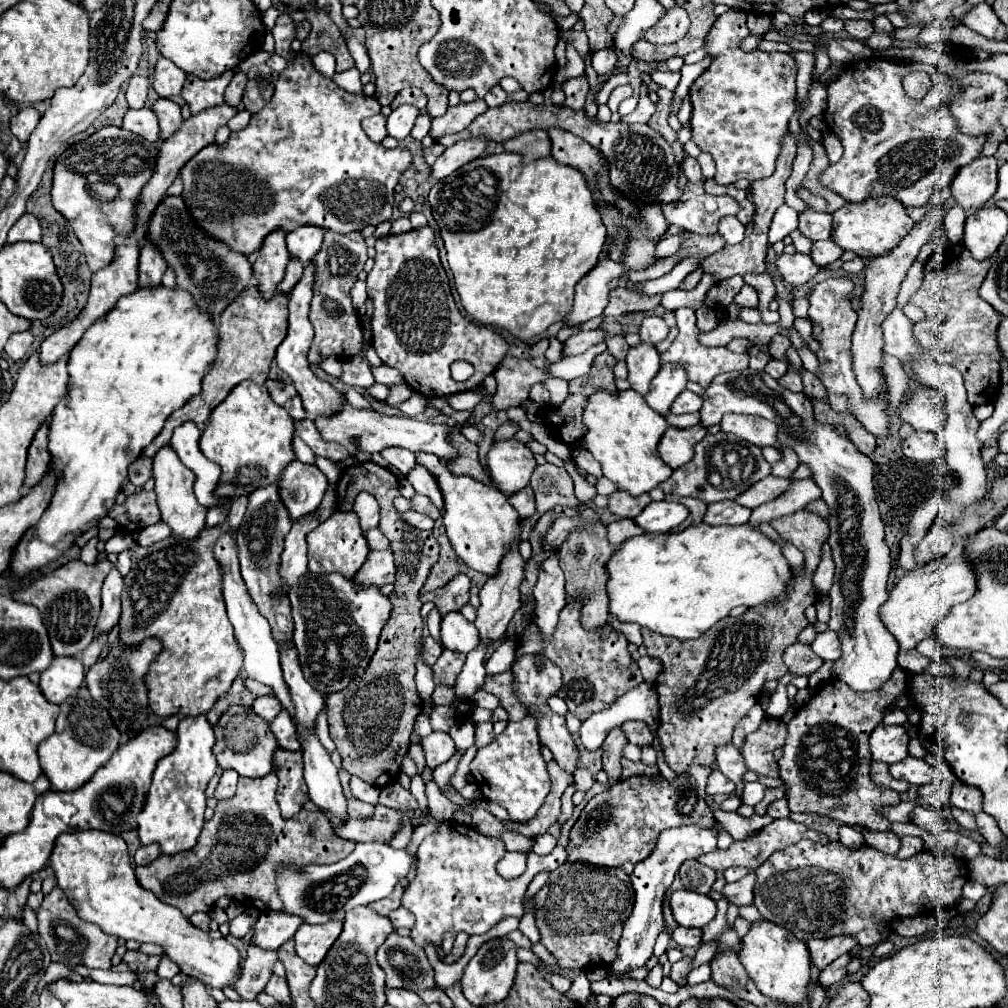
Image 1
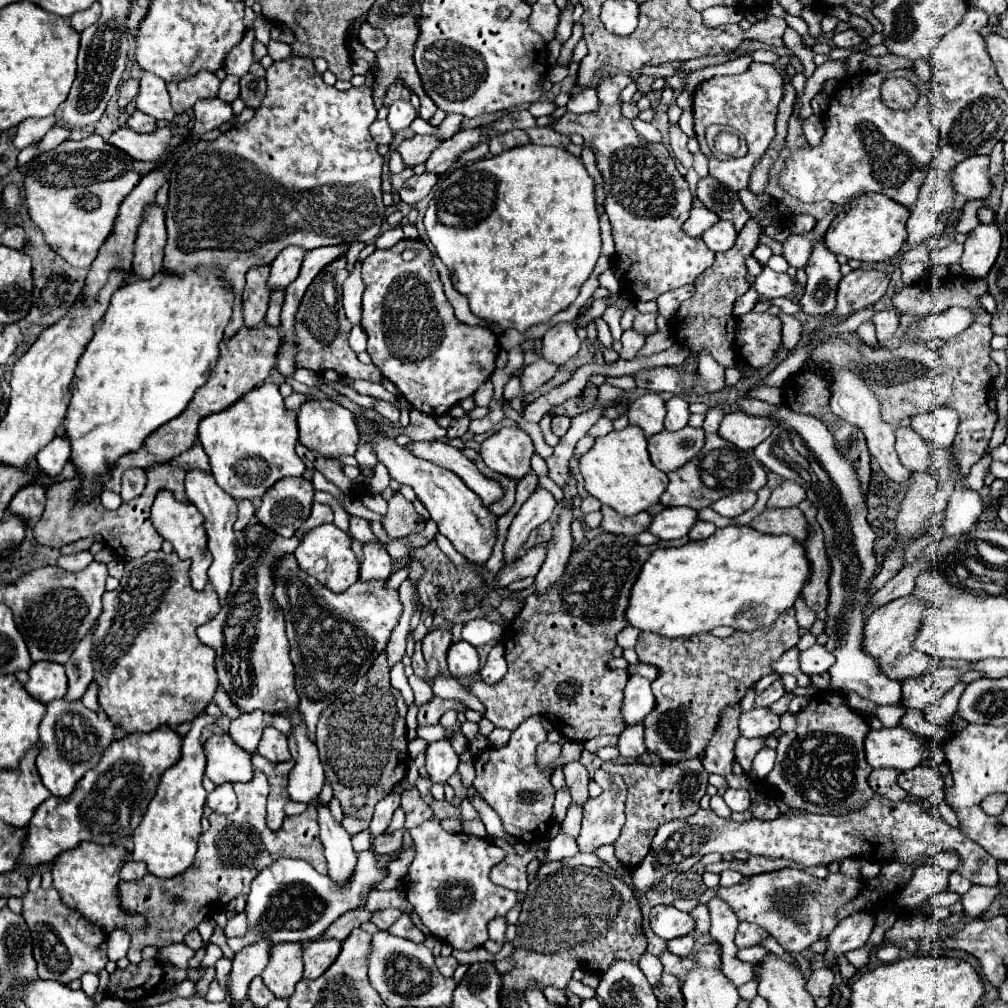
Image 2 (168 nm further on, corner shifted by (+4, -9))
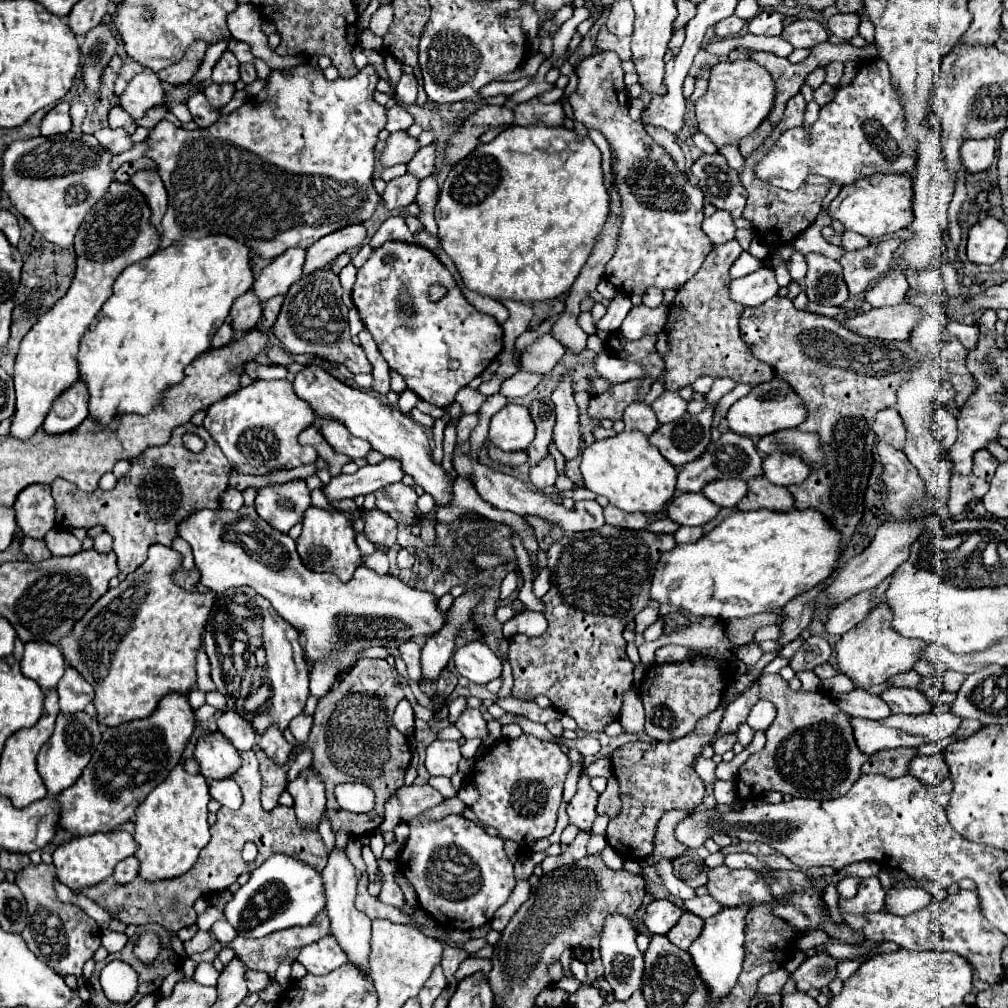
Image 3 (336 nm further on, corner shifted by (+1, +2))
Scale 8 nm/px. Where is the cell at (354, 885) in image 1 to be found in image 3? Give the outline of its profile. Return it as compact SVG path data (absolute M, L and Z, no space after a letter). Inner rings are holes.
M272 854L262 866L258 866L250 880L240 886L234 898L228 902L224 916L234 926L238 936L262 938L270 932L310 926L318 912L324 910L324 882L318 870L306 866L298 858L288 858L288 854Z

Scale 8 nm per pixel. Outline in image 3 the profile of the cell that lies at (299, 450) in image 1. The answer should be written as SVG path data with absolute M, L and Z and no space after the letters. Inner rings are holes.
M458 478L456 484L454 484L454 502L450 508L440 508L438 510L438 522L442 524L452 524L456 522L458 518L470 514L470 512L478 512L482 514L484 518L488 520L494 520L494 522L500 522L500 524L506 524L510 526L512 530L516 530L522 538L522 544L524 548L528 550L530 554L530 562L532 562L532 568L536 568L536 552L538 552L538 542L532 534L532 530L526 526L524 518L518 518L514 516L512 512L504 512L504 510L496 510L492 504L484 502L474 486L466 480L466 478Z

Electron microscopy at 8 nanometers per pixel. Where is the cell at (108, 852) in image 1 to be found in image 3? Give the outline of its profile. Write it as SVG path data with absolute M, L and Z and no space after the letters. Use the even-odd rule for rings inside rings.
M124 830L96 832L96 834L90 834L90 836L82 836L82 838L72 838L70 842L58 846L56 852L52 854L52 858L54 858L56 872L58 872L58 880L72 890L82 890L82 888L88 888L88 886L96 886L104 878L112 876L114 866L120 860L132 856L136 852L136 848L138 848L136 840Z

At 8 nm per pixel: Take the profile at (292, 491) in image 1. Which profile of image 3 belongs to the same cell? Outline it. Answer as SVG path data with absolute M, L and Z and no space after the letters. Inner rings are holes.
M290 480L286 484L260 488L254 500L258 516L280 532L288 532L294 524L302 522L310 504L312 498L304 480Z

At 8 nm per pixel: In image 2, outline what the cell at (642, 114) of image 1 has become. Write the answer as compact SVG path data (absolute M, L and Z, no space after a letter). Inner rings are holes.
M633 119L633 127L635 127L635 131L637 131L639 135L643 135L647 141L651 141L651 143L661 141L661 133L659 133L651 123L645 123L645 121L641 121L641 119Z

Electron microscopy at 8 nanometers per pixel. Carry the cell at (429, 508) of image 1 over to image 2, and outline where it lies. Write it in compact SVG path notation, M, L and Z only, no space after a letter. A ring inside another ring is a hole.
M395 493L387 501L387 513L383 515L381 523L393 539L407 537L411 533L421 533L425 529L425 521L419 517L413 503L407 501L401 493Z

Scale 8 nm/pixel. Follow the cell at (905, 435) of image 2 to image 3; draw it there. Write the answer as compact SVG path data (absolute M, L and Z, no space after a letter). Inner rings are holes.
M886 408L886 410L878 412L872 428L874 428L878 440L886 440L888 444L892 444L898 450L904 448L906 430L904 430L904 422L902 422L900 414L894 408Z

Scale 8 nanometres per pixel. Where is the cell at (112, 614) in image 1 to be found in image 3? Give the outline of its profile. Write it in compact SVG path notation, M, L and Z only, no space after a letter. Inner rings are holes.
M70 666L66 668L66 674L62 676L56 690L60 696L60 710L64 714L74 714L78 710L84 710L84 706L94 698L92 684L84 682L84 678L80 678L80 674L76 674L76 670L72 670Z

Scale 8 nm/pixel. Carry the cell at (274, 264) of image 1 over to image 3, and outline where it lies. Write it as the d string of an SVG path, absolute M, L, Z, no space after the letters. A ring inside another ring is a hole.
M252 288L246 294L236 298L236 302L230 310L230 316L232 316L232 328L236 332L256 328L256 324L262 316L262 302L260 302L260 298L256 298Z

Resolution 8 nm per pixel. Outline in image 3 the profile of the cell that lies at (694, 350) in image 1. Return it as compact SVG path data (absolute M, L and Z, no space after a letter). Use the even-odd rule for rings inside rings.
M608 352L598 354L596 360L594 360L594 366L596 366L596 372L602 378L608 378L614 384L620 384L620 382L644 376L644 368L640 364L628 362L628 360L620 360L616 356L610 356Z

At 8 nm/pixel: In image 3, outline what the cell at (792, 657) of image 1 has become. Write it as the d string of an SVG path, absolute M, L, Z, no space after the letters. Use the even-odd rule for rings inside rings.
M756 682L754 686L750 686L744 694L740 694L724 712L724 718L720 722L720 728L716 734L724 734L724 732L736 732L738 726L742 722L746 722L752 706L760 700L760 684Z

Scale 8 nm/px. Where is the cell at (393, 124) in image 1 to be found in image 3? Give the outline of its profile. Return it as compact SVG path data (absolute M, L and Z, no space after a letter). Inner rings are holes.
M402 74L398 86L394 88L394 100L402 106L410 106L416 104L416 98L418 98L416 78L412 74Z

